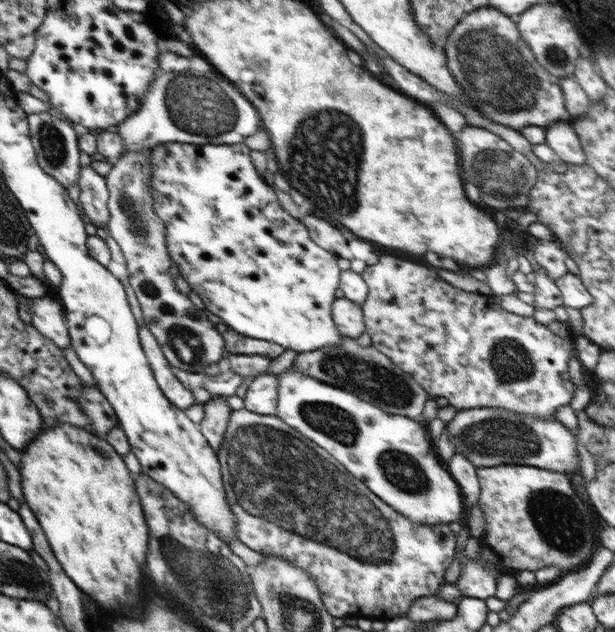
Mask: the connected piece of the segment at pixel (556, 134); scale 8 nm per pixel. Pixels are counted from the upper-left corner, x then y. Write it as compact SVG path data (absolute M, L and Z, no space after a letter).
M552 122L545 128L545 143L554 150L557 161L584 165L585 154L576 131L564 122Z

